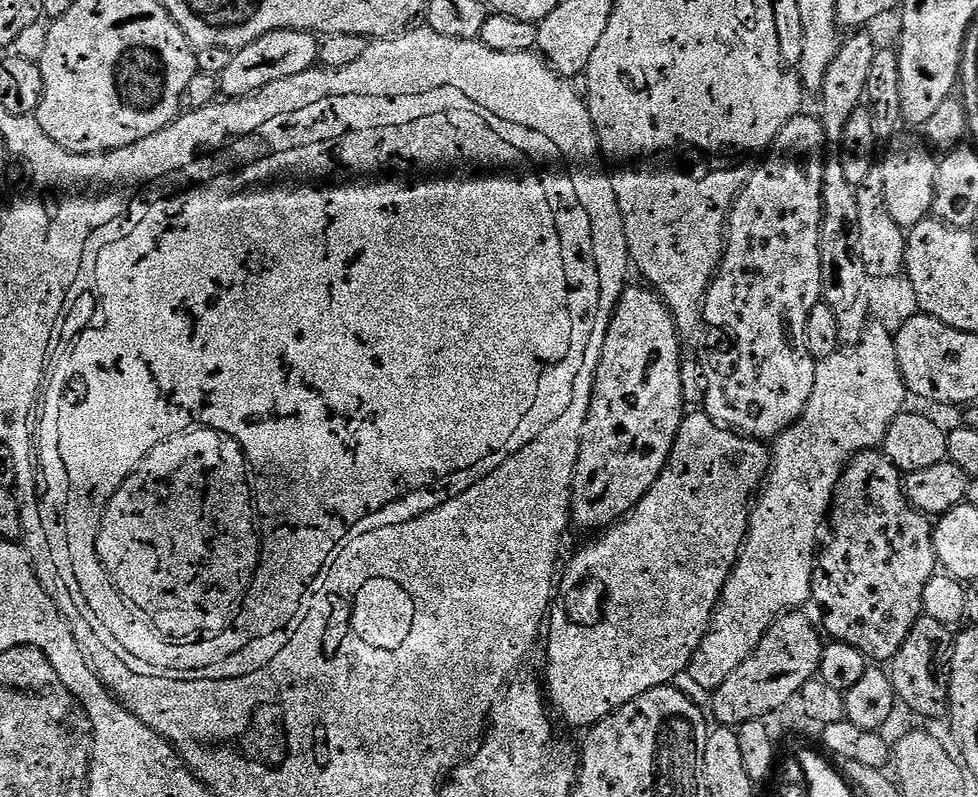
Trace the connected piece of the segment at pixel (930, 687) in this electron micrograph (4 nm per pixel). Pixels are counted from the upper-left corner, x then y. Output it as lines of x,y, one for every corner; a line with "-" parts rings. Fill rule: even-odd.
921,615
918,623
910,630
906,642
902,642
902,650
898,650
890,662
890,675
897,701
903,707
905,704
914,715
925,716
928,720
947,717
953,643
954,632
949,625

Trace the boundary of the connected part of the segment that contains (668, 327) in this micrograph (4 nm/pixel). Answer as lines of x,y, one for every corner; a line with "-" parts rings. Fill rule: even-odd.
625,287
624,293
621,294
616,309
612,312
612,325
608,328
606,342
602,346
602,354
596,367
596,381
591,388
592,401
588,407
588,416
584,420
584,429
580,435
580,456
576,460
576,479
572,481
572,515
570,520
575,527
577,524
580,528
603,530
615,524
617,520
624,519
631,512
632,507
648,493
650,486
654,486
654,482
662,474
662,470
672,453
678,430
686,415
686,409
684,409
684,376
680,373
681,333
677,329
672,311
666,307
663,298
657,292
653,292
651,287
639,287

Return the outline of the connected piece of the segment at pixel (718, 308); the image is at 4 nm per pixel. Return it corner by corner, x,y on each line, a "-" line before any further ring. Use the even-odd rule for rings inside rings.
801,114
795,116
778,134
778,138
772,147
768,149
763,162
757,163
752,169
752,176
744,183
736,201
732,204
732,211
728,213
726,225
726,243
724,255
720,257
720,267
716,269
716,275
712,277
712,285
704,295
702,309
702,324
708,327
708,349
704,352
704,376
708,379
708,389
704,392
703,411
716,421
734,432
743,434
745,437
761,442
775,441
776,437
783,434
786,429
800,419
810,402
810,394
814,394
814,370
816,361
813,360
810,350
807,348
807,319
814,306
821,303
824,295
824,275
822,274
822,254
820,253
820,227
824,217
824,203
822,202
822,186
824,185
824,166
826,163
826,137
824,125
815,115
-
748,232
756,232
748,240

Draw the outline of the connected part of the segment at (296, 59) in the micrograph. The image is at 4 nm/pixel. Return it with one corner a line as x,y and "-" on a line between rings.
279,28
270,34
262,34
262,38
250,42
245,48
235,49
230,66
218,75
221,93
228,98
252,96
270,86
270,82
313,71
320,59
320,46
321,41
315,32

